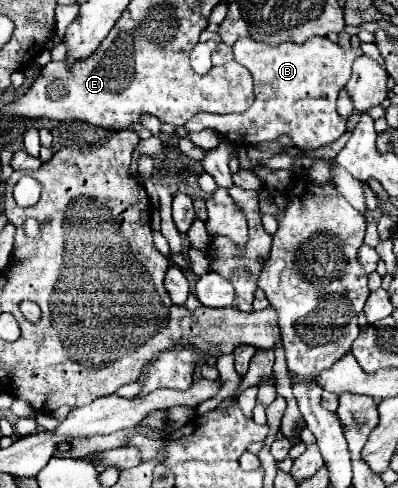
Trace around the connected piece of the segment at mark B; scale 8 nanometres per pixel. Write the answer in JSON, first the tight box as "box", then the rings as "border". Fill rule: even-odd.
{"box":[185,36,363,148],"border":[[[247,36],[233,44],[233,56],[235,62],[243,64],[255,80],[255,104],[243,114],[199,112],[185,124],[189,132],[213,128],[231,144],[259,144],[287,134],[299,148],[319,148],[323,144],[331,144],[345,132],[345,120],[337,114],[335,102],[351,76],[353,60],[363,56],[361,48],[343,50],[329,38],[319,36],[301,46],[293,42],[269,46]]]}

